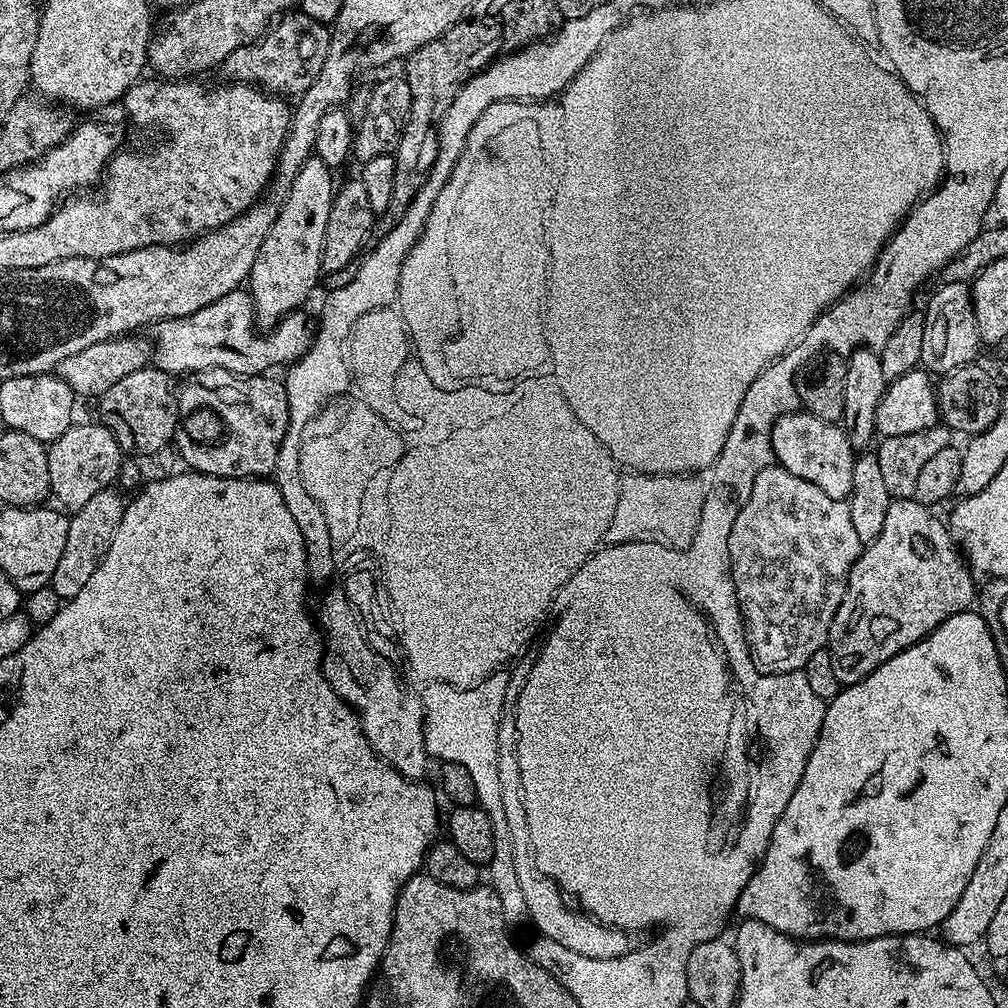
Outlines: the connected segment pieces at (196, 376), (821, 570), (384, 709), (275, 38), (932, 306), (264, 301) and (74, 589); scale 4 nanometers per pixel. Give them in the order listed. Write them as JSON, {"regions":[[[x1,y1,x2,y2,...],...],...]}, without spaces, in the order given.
{"regions":[[[207,368,191,373,188,380,178,388,176,406,181,417,192,416,195,412,213,412,225,420,224,428,228,433,224,441,196,440,192,432,177,431,174,437,174,448,180,451,180,456,185,460,187,467,193,472,205,472,211,476,225,476,226,478,268,478,276,471,278,450,282,438,288,429,288,403,286,390,279,379,271,380,271,375,235,376,225,368]],[[774,462,766,470,758,470,750,498,746,498,746,506,738,510,729,536,732,577,754,666,773,671,783,668,803,670,812,655,818,654,818,650,828,643,828,631,846,594,852,563,862,551,850,519,848,501,830,498,830,494,818,490,814,482,790,474,790,470]],[[335,586,329,590,328,593,324,596,324,605,320,608,320,616,318,615,318,627,322,634,330,634,330,636,322,636,322,667,324,670,324,679,330,682,330,686,342,697,343,700,351,706,352,711,356,713,360,718,360,729,364,732,364,736,368,740,369,746,376,751,376,755,380,757,380,759,384,760,387,764,390,765,394,771,399,772,401,776,404,777,405,780,420,780,423,777,423,772,427,770,428,763,430,763,430,757,428,755,428,751,426,750,426,746,424,745,424,706,421,700,421,697,417,695,415,692,407,692,406,689,400,685,400,680,396,677,396,672,392,669,392,664,387,655,384,655,380,652,376,652,372,646,371,641,367,635,358,636,358,630,356,628,358,626,354,626,354,617,350,616,350,609,353,606,351,602,347,600,347,596,344,593,343,588,340,586]],[[296,10,279,17,253,44,243,44,234,50,234,54,225,58,222,72,228,75,225,77,229,81,263,88,269,94,279,94,284,98,296,98,320,77,329,43,329,25,320,24,305,12]],[[941,283,940,289,928,300,928,308,923,309,926,330,922,334,922,354,920,364,929,373,947,374,963,368,977,359,982,349,978,334,978,322,974,318,972,290,967,283]],[[312,155,298,170,298,178,290,186,286,194,284,204,280,208,278,218,274,218,274,226,270,226,270,234,266,234,266,242,262,242,262,250,258,250,258,258,254,258,252,273,246,281,247,291,252,294,252,309,256,315,257,329,267,330,275,328,278,321,290,315,291,312,303,309,312,287,317,287,322,276,320,259,322,258,322,242,326,238,326,222,330,218,330,206,332,205,333,169,326,166,319,158]],[[103,488,82,510,71,513,66,534,66,550,62,550,62,559,58,562,52,575,51,587,60,595,61,601,71,600,86,582,90,582,90,574,98,570,102,558,112,541,118,522,122,522,122,514,126,507,125,497,120,497,116,490]]]}

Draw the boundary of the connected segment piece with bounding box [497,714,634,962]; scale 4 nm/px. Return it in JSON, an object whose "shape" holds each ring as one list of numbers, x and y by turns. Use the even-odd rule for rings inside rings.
{"shape":[[508,714,499,717,499,732,497,734,497,750,500,755,500,785,502,786,502,806,506,810,506,835,512,840,512,873,518,878,524,911,527,919,541,933,545,940,552,940,558,946,566,946,566,950,574,950,574,954,582,954,582,958,593,962,619,960,627,952,633,951,634,944,627,931,619,928,609,928,588,915,579,907,573,906,566,899,565,893,560,891,555,880,540,875,536,869,536,859,532,857,532,843,530,830,526,822,526,806,524,805,524,791,522,790,522,774,519,772,519,758,517,756,516,717]]}

